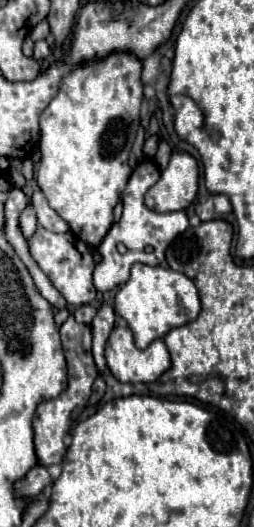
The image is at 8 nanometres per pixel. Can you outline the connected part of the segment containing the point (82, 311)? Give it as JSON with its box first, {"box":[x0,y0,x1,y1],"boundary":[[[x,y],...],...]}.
{"box":[74,304,96,324],"boundary":[[[86,304],[86,306],[78,306],[78,308],[74,308],[74,316],[76,316],[78,322],[82,322],[82,324],[90,324],[90,322],[94,320],[94,316],[96,316],[96,308],[90,306],[90,304]]]}

